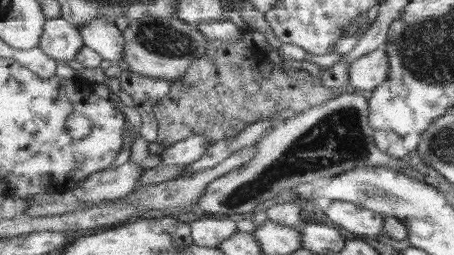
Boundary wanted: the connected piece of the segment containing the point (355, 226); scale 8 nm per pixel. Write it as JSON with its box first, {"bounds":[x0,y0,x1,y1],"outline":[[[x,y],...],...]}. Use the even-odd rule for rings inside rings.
{"bounds":[325,200,384,238],"outline":[[[333,200],[325,215],[331,224],[337,225],[348,235],[365,235],[376,238],[384,233],[384,215],[366,207],[344,200]]]}

